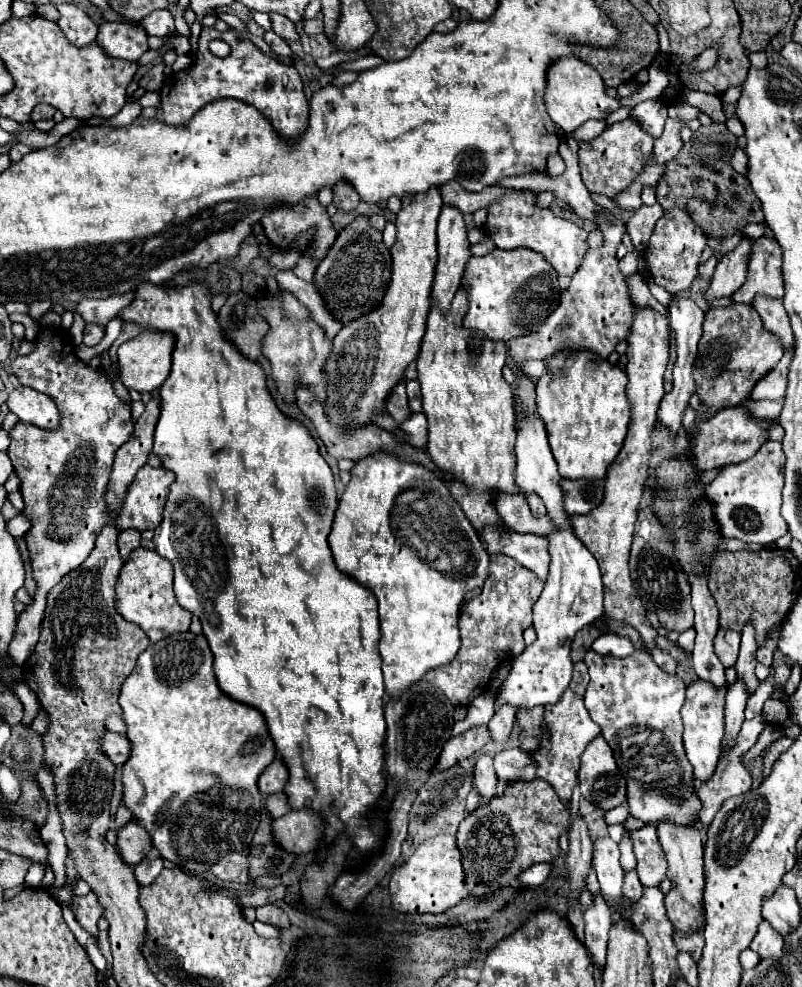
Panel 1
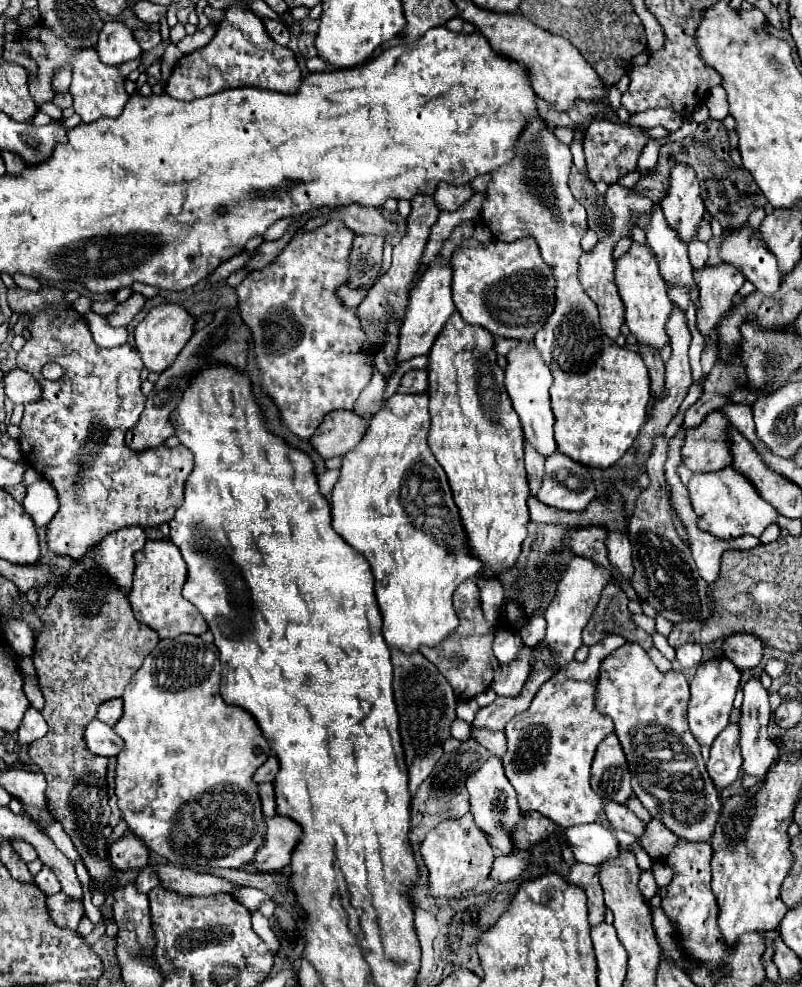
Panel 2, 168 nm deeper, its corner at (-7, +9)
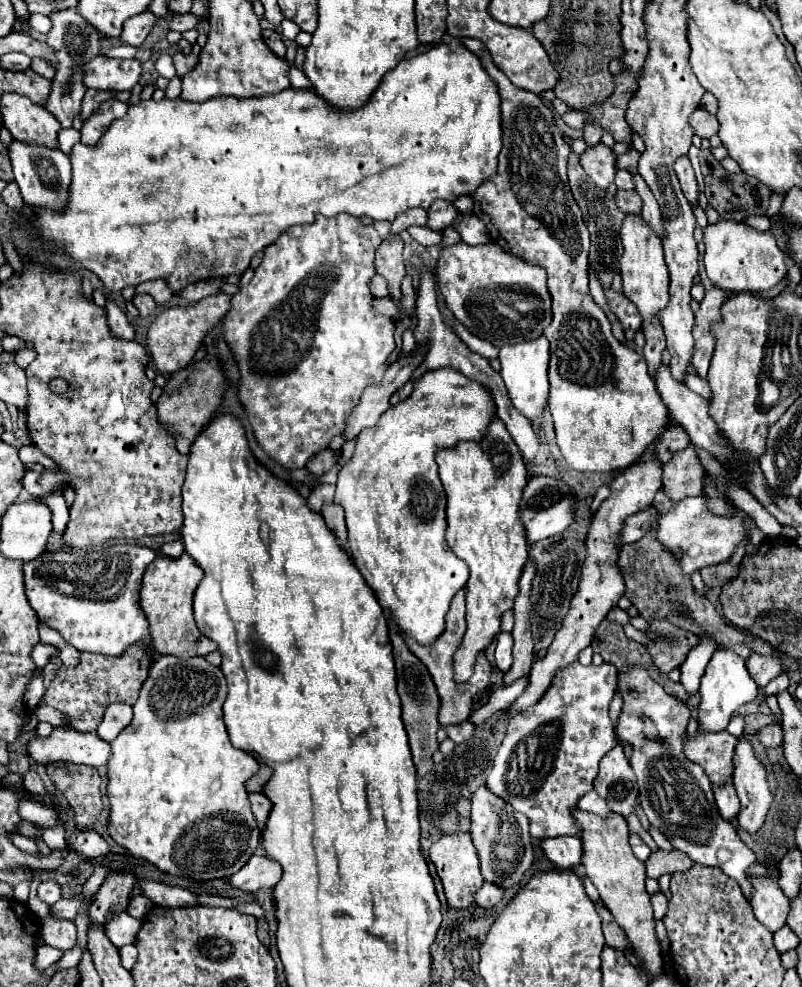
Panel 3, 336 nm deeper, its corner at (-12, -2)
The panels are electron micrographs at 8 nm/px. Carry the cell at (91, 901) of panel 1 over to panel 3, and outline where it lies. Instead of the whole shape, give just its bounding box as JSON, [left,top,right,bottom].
[42,915,76,951]

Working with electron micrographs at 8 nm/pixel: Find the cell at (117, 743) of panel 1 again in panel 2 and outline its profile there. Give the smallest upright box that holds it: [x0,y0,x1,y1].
[83,720,121,757]

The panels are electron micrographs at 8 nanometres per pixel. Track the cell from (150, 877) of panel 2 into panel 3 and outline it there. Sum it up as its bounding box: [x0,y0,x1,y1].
[126,895,154,921]

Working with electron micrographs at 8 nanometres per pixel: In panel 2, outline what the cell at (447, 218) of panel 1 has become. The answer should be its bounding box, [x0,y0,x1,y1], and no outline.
[395,258,455,362]

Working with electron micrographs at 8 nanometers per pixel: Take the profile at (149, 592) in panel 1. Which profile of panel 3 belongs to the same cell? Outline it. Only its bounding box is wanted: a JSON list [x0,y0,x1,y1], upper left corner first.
[140,553,218,659]

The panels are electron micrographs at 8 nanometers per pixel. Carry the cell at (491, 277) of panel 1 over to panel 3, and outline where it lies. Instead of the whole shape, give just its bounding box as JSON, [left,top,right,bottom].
[438,241,552,347]

